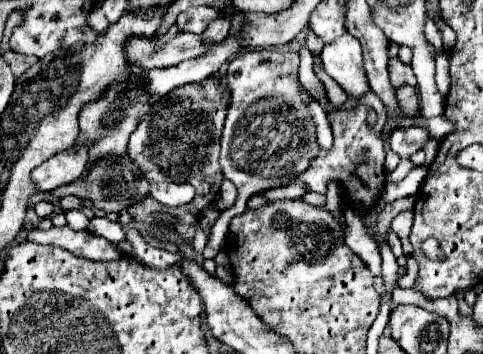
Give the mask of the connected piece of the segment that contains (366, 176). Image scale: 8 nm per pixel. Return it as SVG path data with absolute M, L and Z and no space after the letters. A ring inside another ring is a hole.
M366 91L358 99L348 95L346 103L340 109L334 109L330 99L326 99L326 105L330 107L328 121L334 133L334 147L330 151L324 151L320 147L318 155L310 161L310 167L298 173L294 181L304 183L308 191L316 191L316 193L326 193L328 185L336 181L344 189L344 203L360 213L366 213L380 201L380 195L386 183L384 147L382 147L382 137L380 137L382 127L386 125L386 107L372 91ZM370 107L378 113L376 129L366 127L366 115Z

